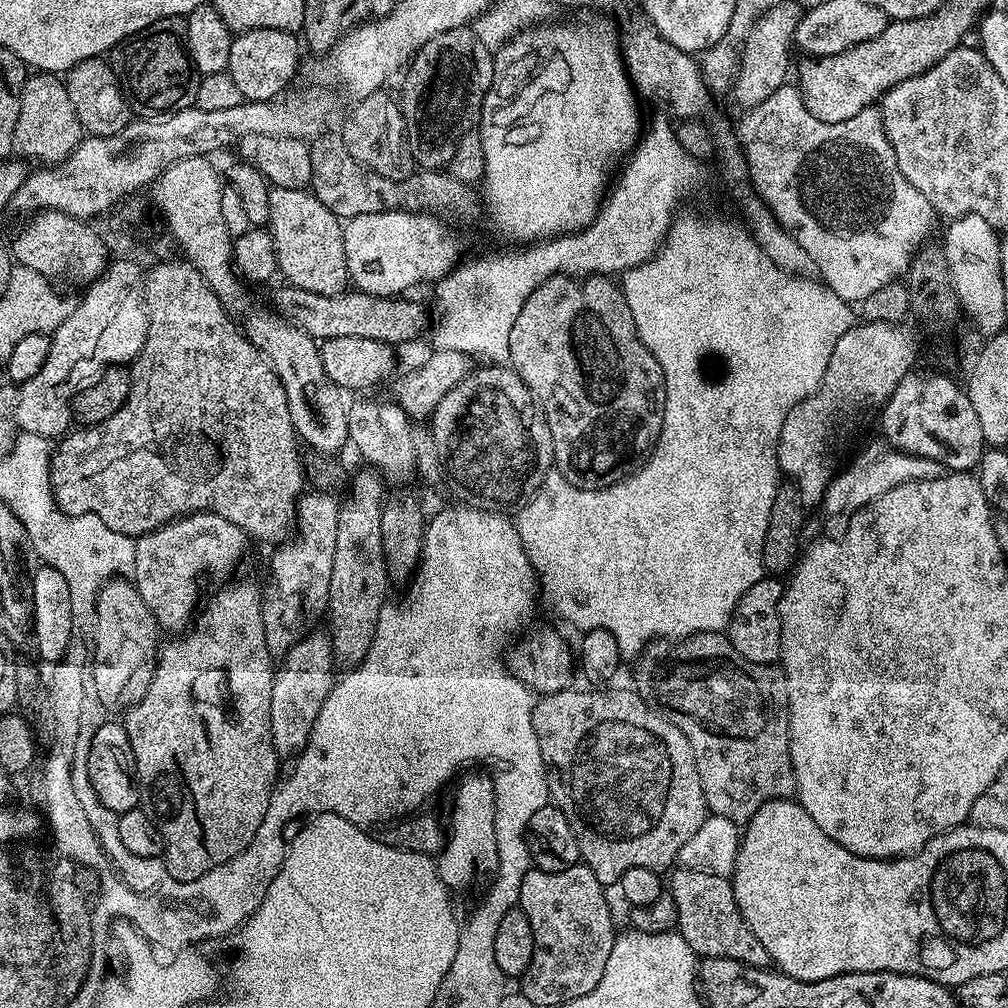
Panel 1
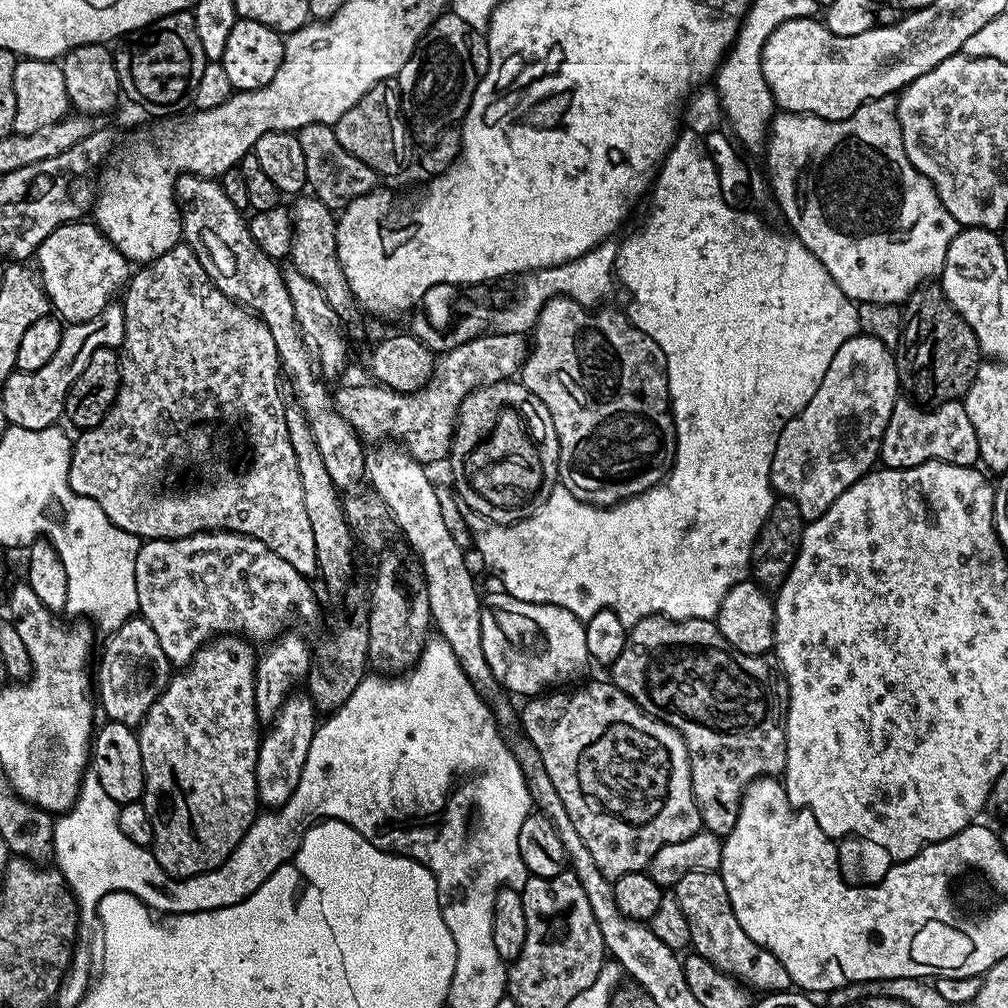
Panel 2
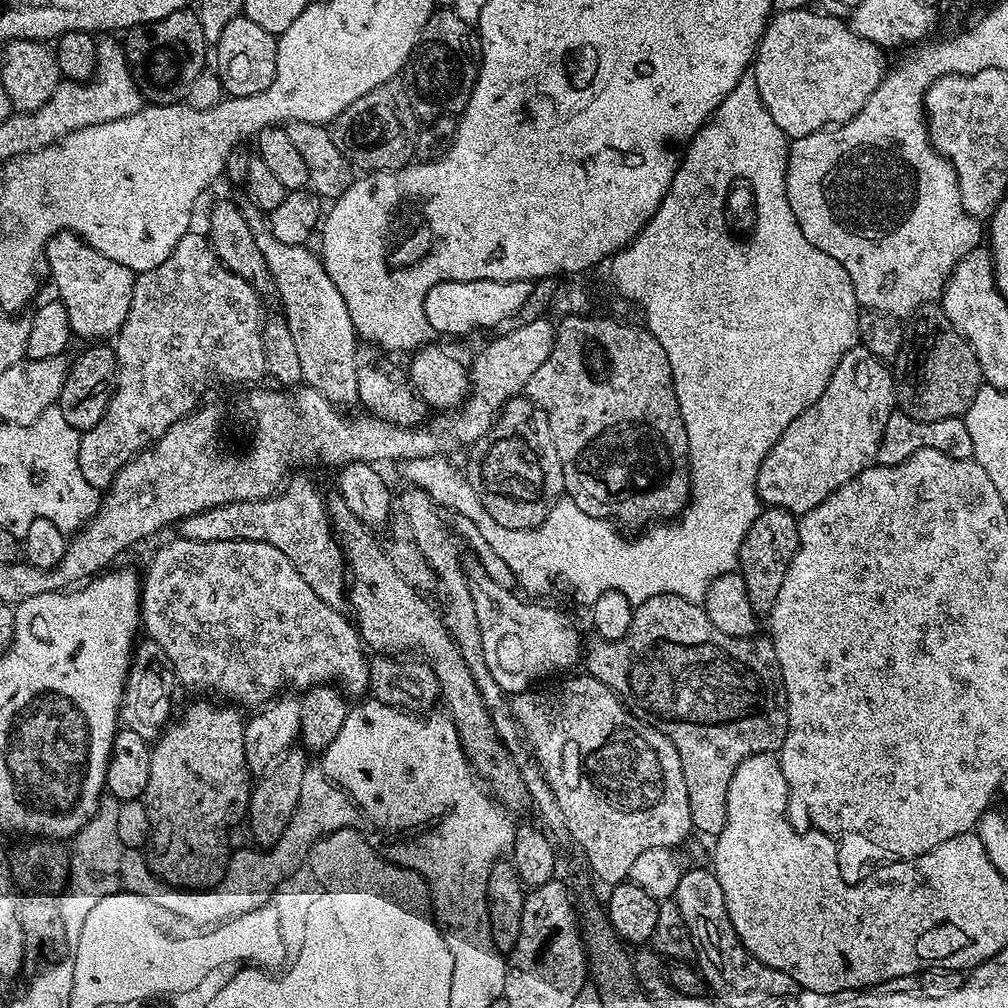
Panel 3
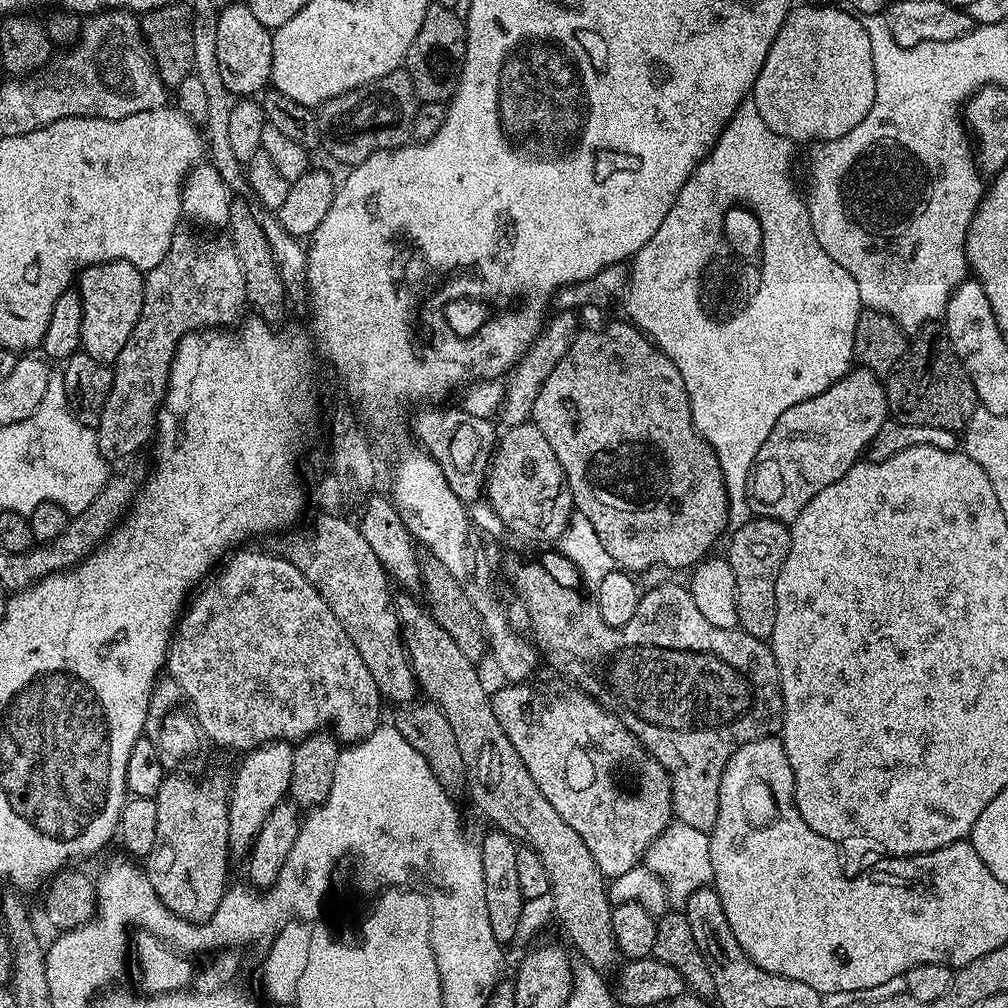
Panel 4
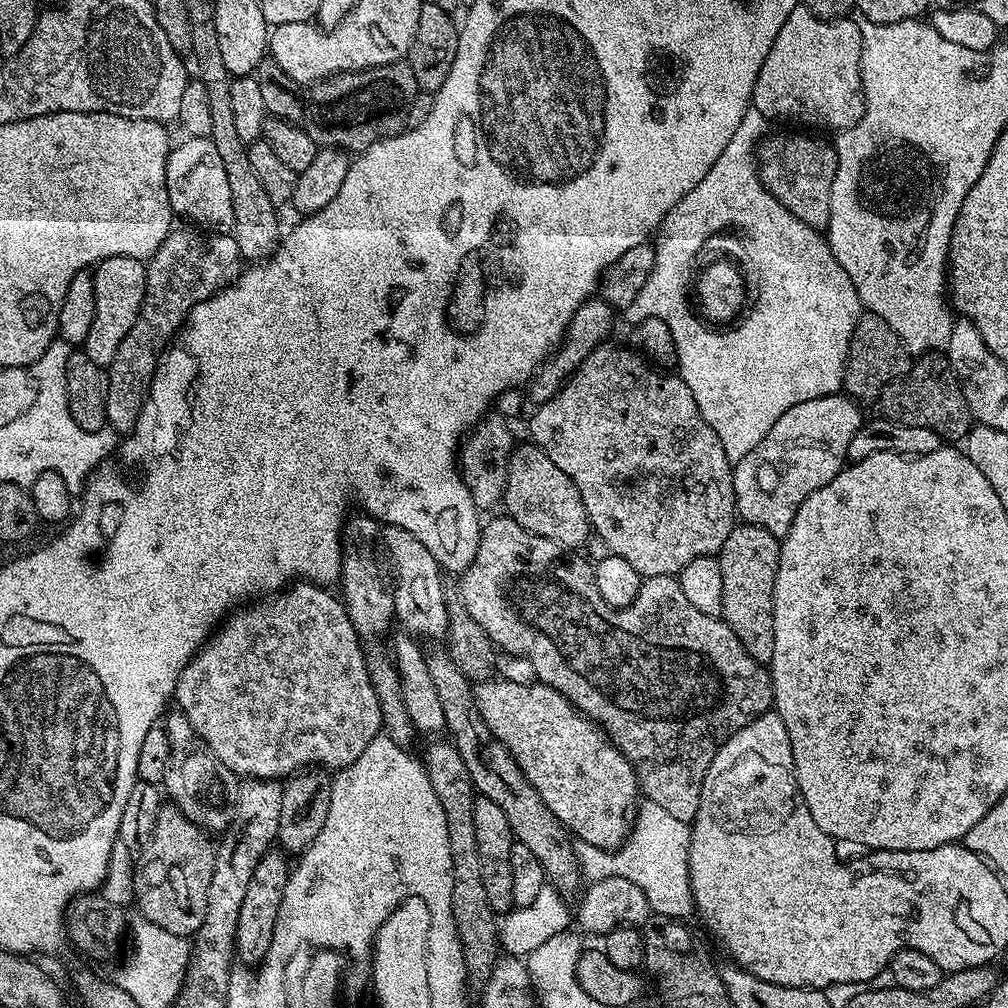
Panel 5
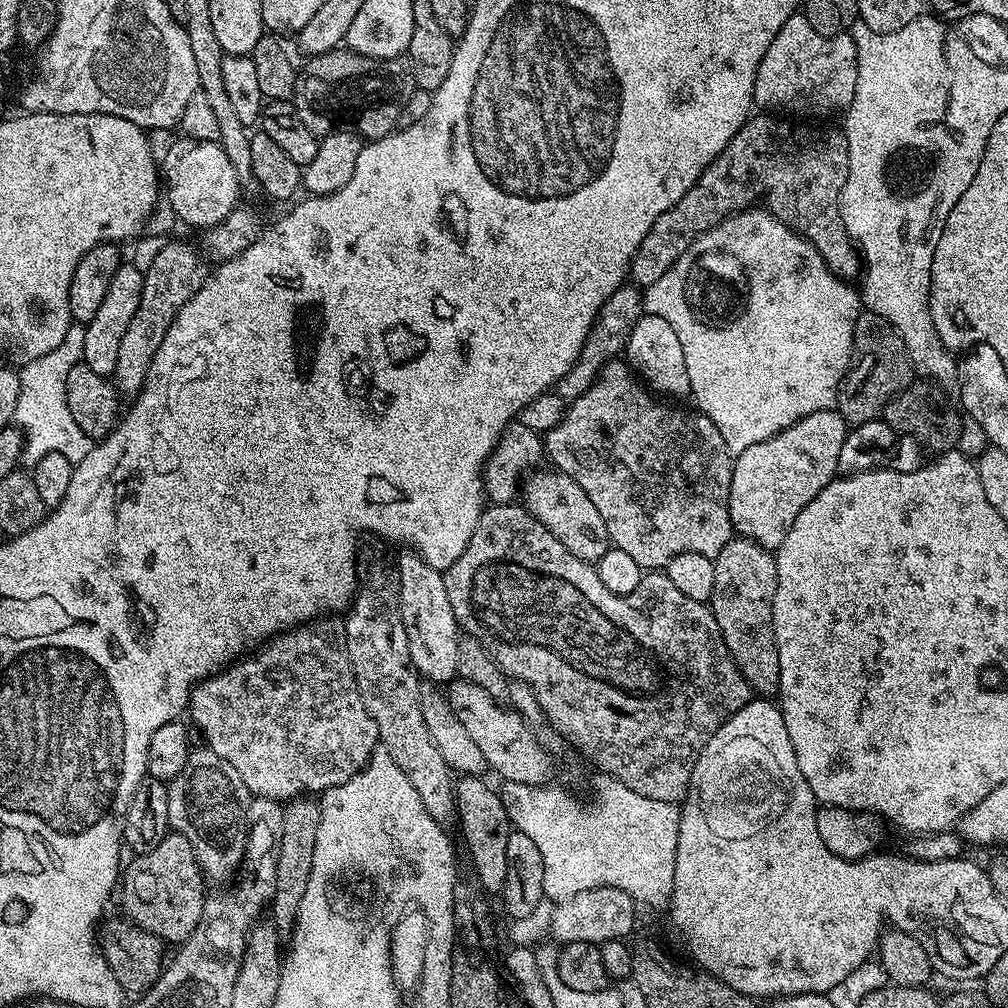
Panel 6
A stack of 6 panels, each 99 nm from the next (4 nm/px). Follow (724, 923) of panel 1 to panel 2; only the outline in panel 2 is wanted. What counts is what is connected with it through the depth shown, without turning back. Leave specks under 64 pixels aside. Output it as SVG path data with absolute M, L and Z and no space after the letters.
M719 871L686 874L686 878L674 885L674 895L678 906L682 906L682 914L686 914L686 922L690 922L691 947L695 955L706 958L706 962L730 974L745 988L760 994L787 992L793 987L790 974L786 974L786 966L782 966L770 950L758 946L758 942L742 930L738 918L734 918L734 910Z

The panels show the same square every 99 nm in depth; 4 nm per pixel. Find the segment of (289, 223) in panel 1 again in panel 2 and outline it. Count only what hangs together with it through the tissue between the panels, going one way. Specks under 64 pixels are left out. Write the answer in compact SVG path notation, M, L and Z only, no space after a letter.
M304 194L297 200L300 201L290 208L292 213L291 267L300 271L322 290L328 304L341 317L347 337L353 343L362 342L365 339L370 340L372 344L377 343L382 340L384 331L374 324L375 321L367 322L367 315L361 311L353 298L349 283L346 282L345 272L341 268L335 213L313 195Z

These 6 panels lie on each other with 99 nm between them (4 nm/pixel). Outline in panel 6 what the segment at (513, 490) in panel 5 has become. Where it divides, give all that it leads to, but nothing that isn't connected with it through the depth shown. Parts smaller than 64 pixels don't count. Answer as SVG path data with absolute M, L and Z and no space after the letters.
M555 470L544 471L533 471L523 481L523 507L527 508L530 514L534 514L534 518L538 518L538 522L542 522L542 526L546 526L546 530L550 530L550 534L554 534L554 538L558 538L558 542L562 542L562 546L570 550L570 554L589 562L600 560L602 554L606 554L610 547L606 522L602 522L602 514L598 514L594 502L590 502L586 490L582 490L582 486L574 482L574 478Z

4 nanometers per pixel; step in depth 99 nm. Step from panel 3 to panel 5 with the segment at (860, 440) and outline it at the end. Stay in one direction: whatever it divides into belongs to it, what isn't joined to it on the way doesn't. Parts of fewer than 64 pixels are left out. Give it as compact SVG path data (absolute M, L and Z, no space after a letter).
M833 394L831 396L813 396L806 402L798 402L774 422L770 434L746 458L735 461L732 481L736 495L736 515L743 523L762 526L762 530L770 530L778 538L783 538L794 522L794 514L798 514L798 506L814 494L826 482L833 480L846 466L850 438L858 434L866 416L860 413L861 405L847 394Z

